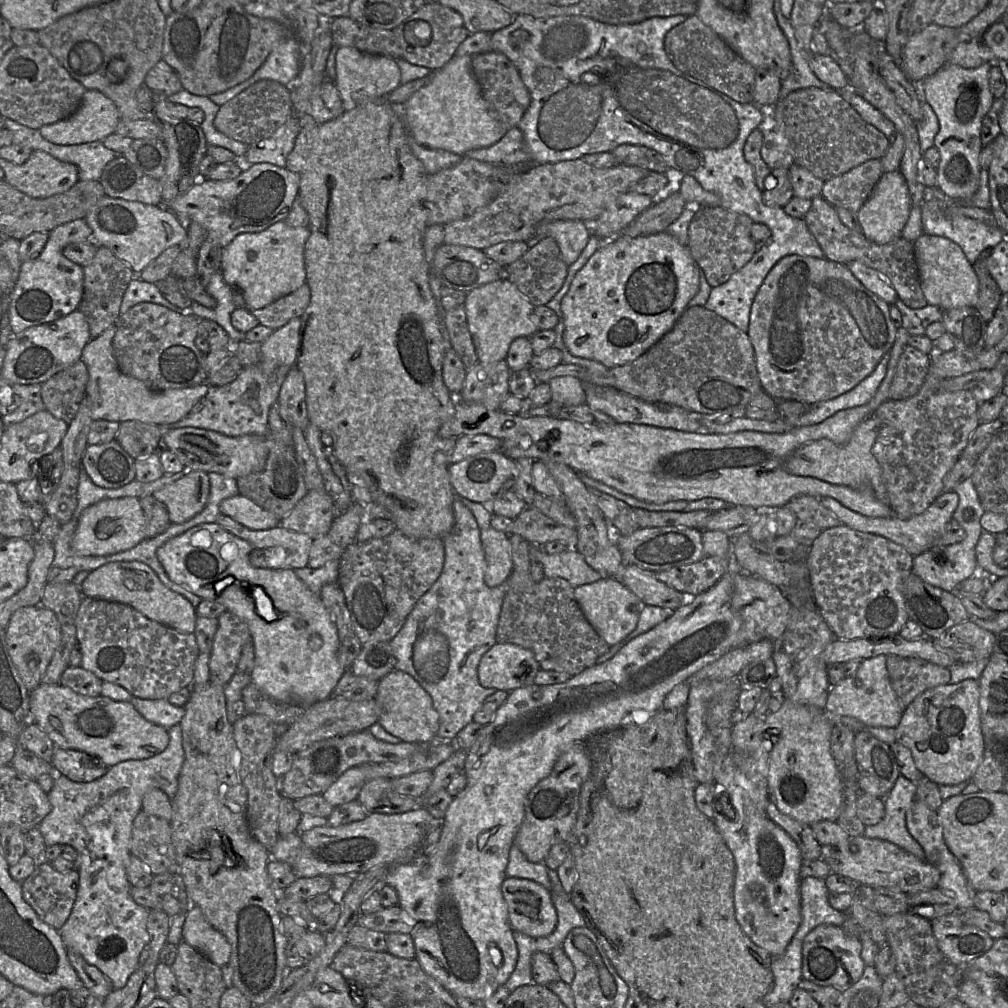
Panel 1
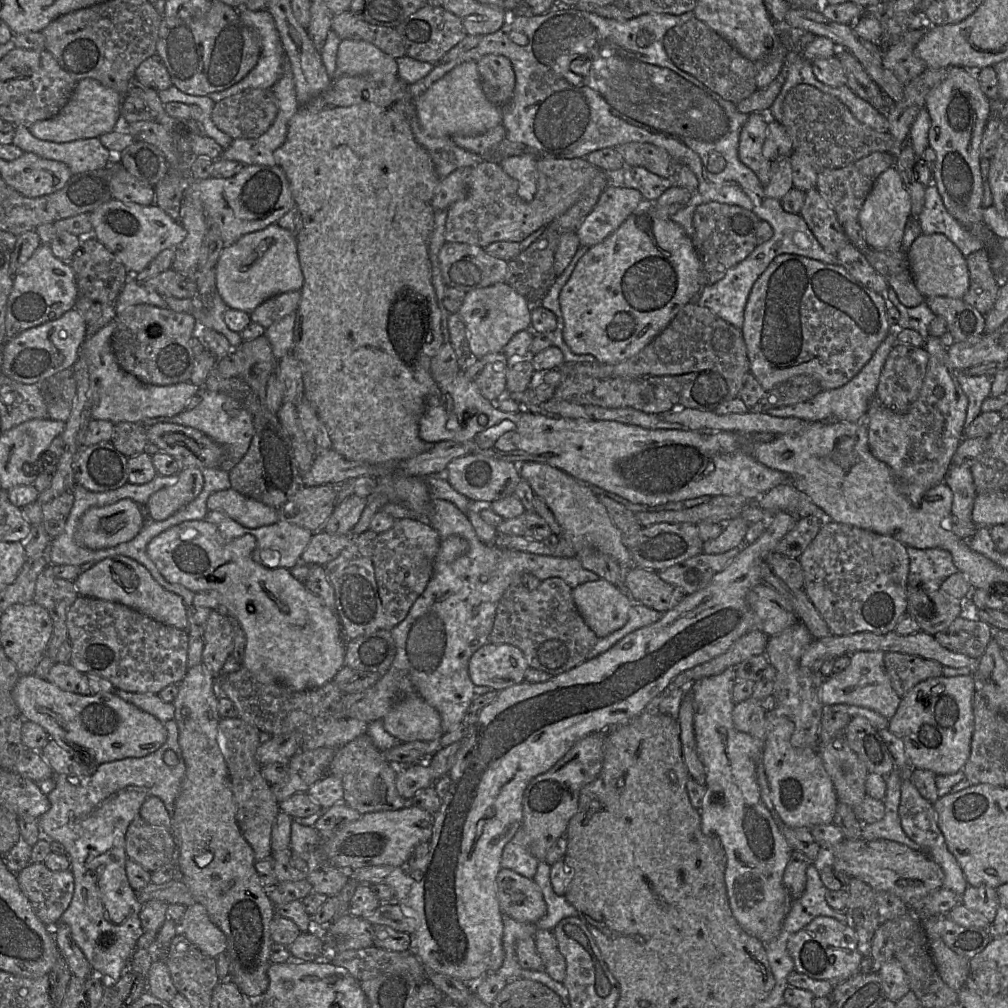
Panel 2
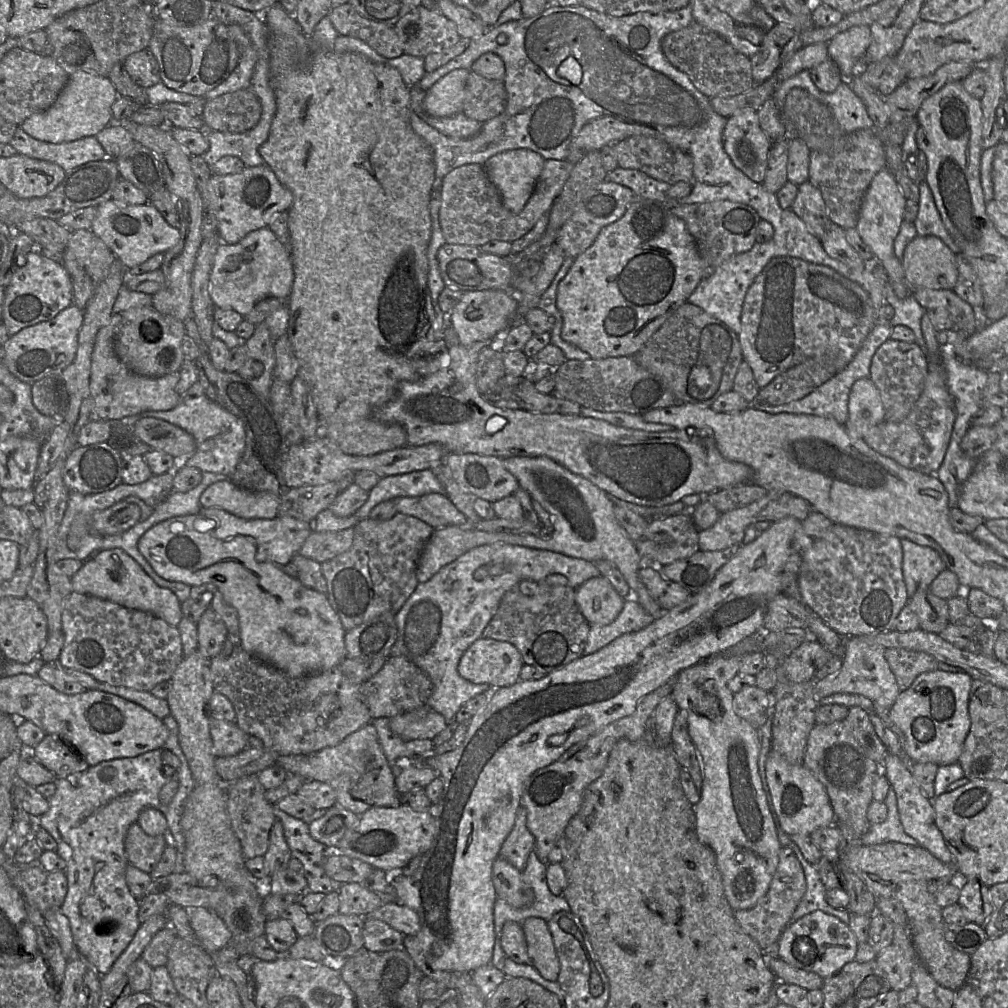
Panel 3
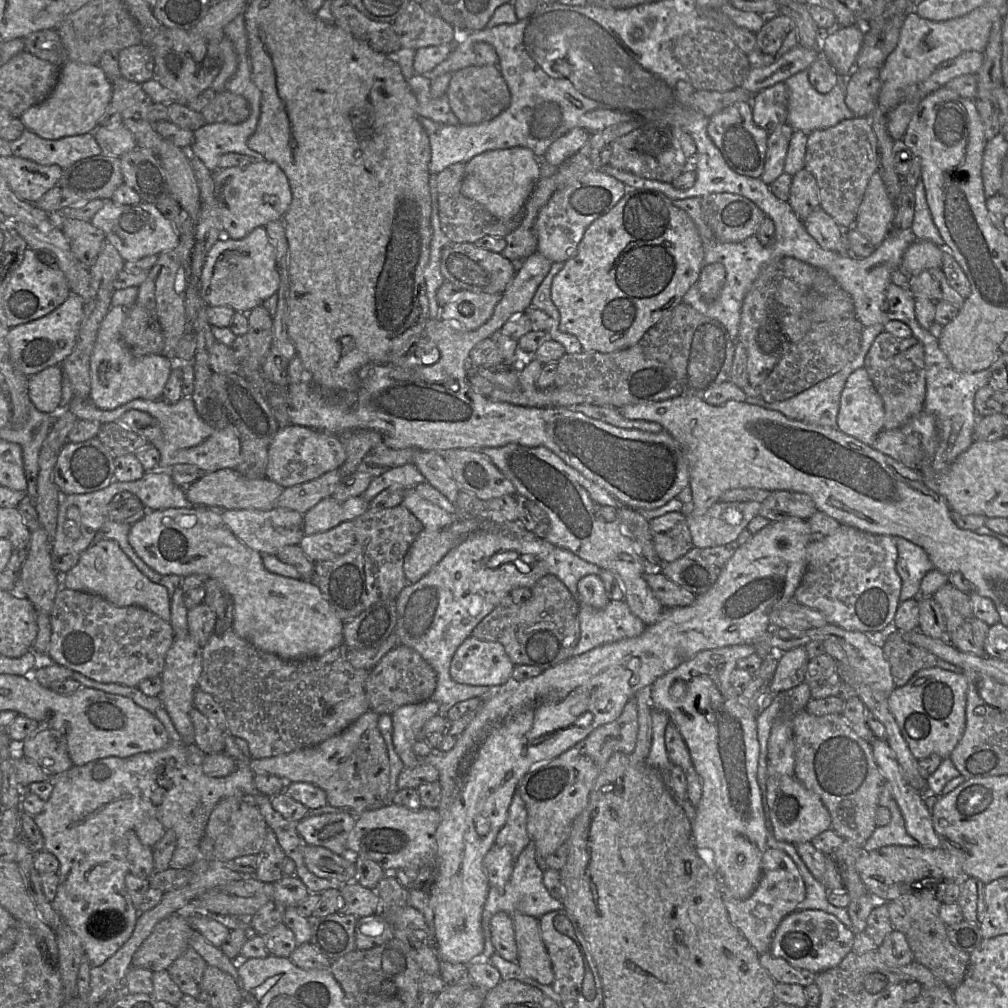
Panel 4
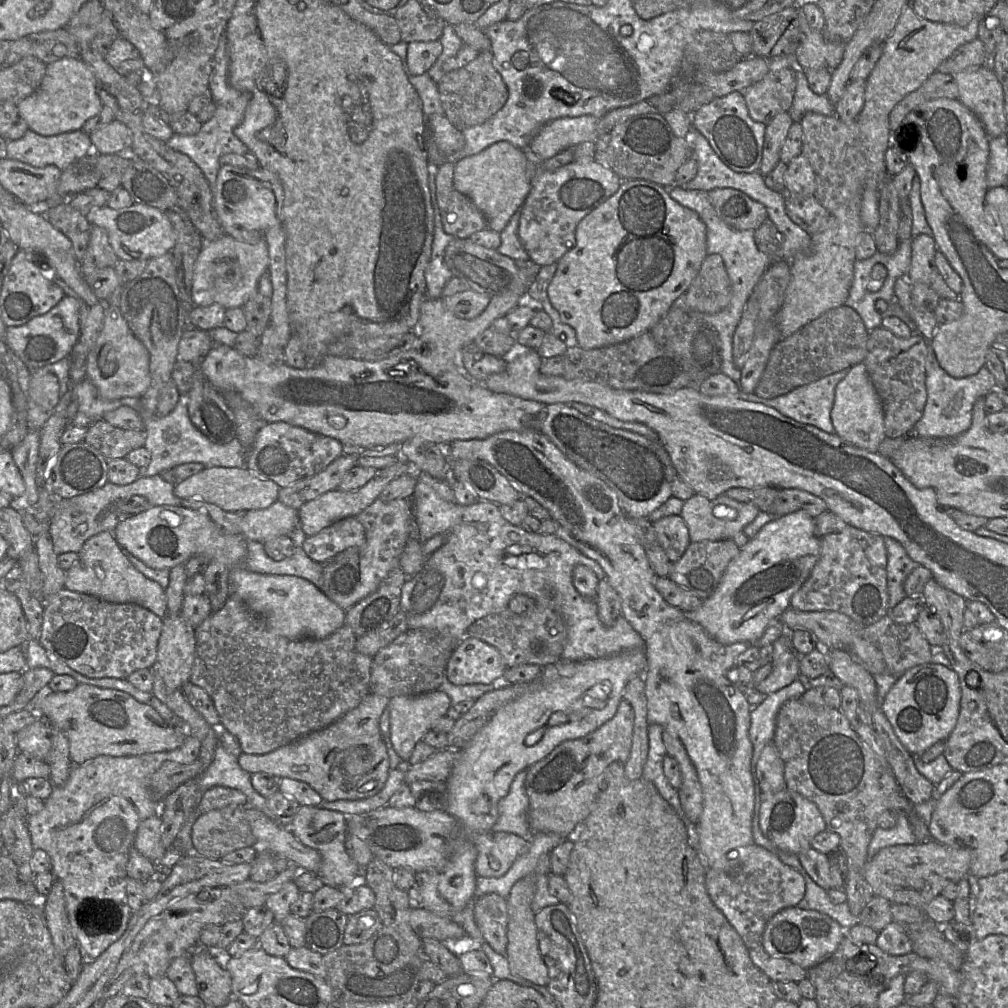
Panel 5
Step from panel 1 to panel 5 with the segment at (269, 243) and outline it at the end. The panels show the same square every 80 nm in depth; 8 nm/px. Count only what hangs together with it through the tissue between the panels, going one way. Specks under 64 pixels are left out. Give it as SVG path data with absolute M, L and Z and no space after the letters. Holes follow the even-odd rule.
M223 235L216 241L205 243L197 257L192 285L192 302L197 307L219 304L226 309L242 308L244 304L258 292L261 276L269 273L269 251L264 236L256 243L236 240L232 236Z

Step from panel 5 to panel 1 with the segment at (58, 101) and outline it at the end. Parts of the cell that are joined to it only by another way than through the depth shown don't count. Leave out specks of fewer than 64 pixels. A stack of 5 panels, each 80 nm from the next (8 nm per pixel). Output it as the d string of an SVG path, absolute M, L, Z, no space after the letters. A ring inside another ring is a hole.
M86 90L80 107L73 115L44 125L38 131L51 143L77 145L102 141L115 132L120 120L112 100L99 91Z

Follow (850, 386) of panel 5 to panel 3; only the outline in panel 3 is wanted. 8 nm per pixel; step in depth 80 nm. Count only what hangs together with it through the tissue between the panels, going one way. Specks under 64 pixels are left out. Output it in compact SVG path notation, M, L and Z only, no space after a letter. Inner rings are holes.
M870 377L854 382L849 394L845 427L852 437L864 438L868 430L885 420L881 395Z

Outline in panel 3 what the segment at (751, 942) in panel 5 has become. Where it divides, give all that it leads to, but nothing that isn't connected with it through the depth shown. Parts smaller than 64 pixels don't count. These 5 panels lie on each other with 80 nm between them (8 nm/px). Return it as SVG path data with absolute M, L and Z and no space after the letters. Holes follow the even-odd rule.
M782 847L776 872L765 896L751 909L734 911L734 917L740 927L759 944L764 952L771 951L784 929L790 924L792 915L806 892L806 887L801 863L791 848Z

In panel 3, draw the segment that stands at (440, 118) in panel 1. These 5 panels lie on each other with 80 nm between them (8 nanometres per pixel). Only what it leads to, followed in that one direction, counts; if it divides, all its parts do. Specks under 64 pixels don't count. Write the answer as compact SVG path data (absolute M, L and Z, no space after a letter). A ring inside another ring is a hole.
M455 69L434 83L425 94L424 109L436 117L462 113L466 98L466 82L471 69Z

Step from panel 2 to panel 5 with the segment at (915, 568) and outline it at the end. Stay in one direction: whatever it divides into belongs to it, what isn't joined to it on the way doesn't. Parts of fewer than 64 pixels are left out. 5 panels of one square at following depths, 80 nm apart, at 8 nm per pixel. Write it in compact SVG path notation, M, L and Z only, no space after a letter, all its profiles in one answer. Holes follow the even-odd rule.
M884 537L884 542L887 549L887 589L890 611L906 597L903 584L907 576L920 565L908 556L902 544L895 539Z

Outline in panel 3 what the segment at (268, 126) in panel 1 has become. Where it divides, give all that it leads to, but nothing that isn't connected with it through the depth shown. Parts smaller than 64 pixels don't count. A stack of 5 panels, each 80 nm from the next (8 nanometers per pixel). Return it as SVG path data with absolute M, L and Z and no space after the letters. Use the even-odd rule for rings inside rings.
M241 89L207 100L201 116L206 129L241 133L255 127L261 114L257 95L250 89Z

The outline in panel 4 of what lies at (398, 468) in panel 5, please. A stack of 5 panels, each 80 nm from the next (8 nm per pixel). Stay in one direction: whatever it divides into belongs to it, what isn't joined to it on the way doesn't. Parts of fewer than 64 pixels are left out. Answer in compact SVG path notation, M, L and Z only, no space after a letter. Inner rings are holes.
M332 496L324 498L303 514L304 534L325 532L342 522L353 521L369 507L370 503L363 496L352 497L344 502L338 502Z

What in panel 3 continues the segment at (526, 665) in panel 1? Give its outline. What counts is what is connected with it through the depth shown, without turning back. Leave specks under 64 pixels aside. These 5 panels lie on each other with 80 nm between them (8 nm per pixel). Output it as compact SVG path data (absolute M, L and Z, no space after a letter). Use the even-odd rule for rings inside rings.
M480 638L462 655L458 673L474 684L488 684L493 689L518 682L524 663L519 650L509 642Z

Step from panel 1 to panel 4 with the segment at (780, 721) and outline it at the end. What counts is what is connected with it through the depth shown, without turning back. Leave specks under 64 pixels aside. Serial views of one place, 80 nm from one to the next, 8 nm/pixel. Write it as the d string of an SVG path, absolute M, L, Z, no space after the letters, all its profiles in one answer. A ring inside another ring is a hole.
M767 775L766 784L767 828L769 834L772 834L775 839L797 845L799 843L811 842L815 836L831 828L830 813L819 795L805 788L794 776Z

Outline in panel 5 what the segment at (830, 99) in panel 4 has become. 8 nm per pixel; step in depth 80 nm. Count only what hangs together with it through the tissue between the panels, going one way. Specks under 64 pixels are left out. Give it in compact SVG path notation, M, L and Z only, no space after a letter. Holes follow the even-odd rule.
M798 69L796 90L790 114L793 121L800 122L800 118L808 112L832 116L835 115L835 105L826 94L814 93L809 87L806 72Z

